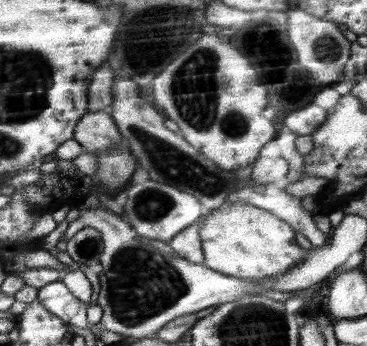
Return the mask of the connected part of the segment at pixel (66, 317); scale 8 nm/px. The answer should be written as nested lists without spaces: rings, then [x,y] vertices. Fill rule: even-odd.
[[[61,279],[39,288],[37,299],[41,305],[63,321],[81,328],[87,327],[88,306],[75,297]]]

